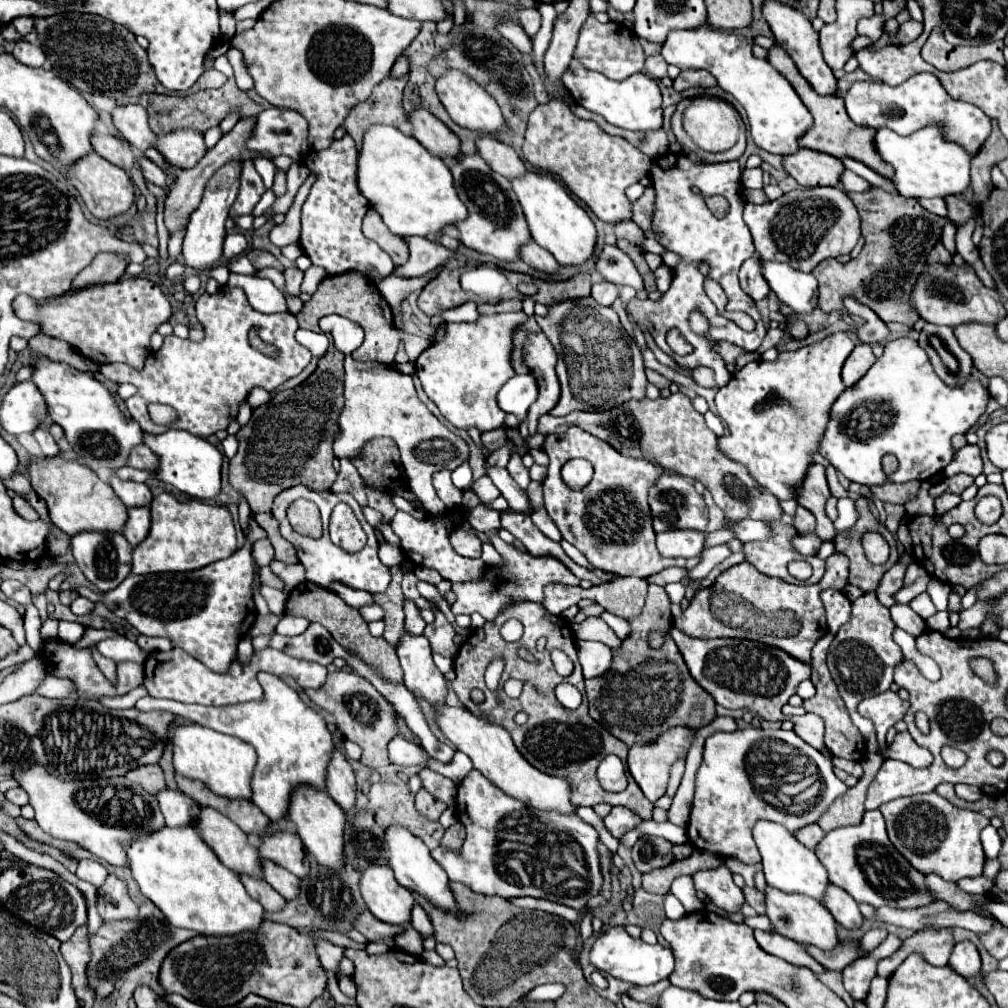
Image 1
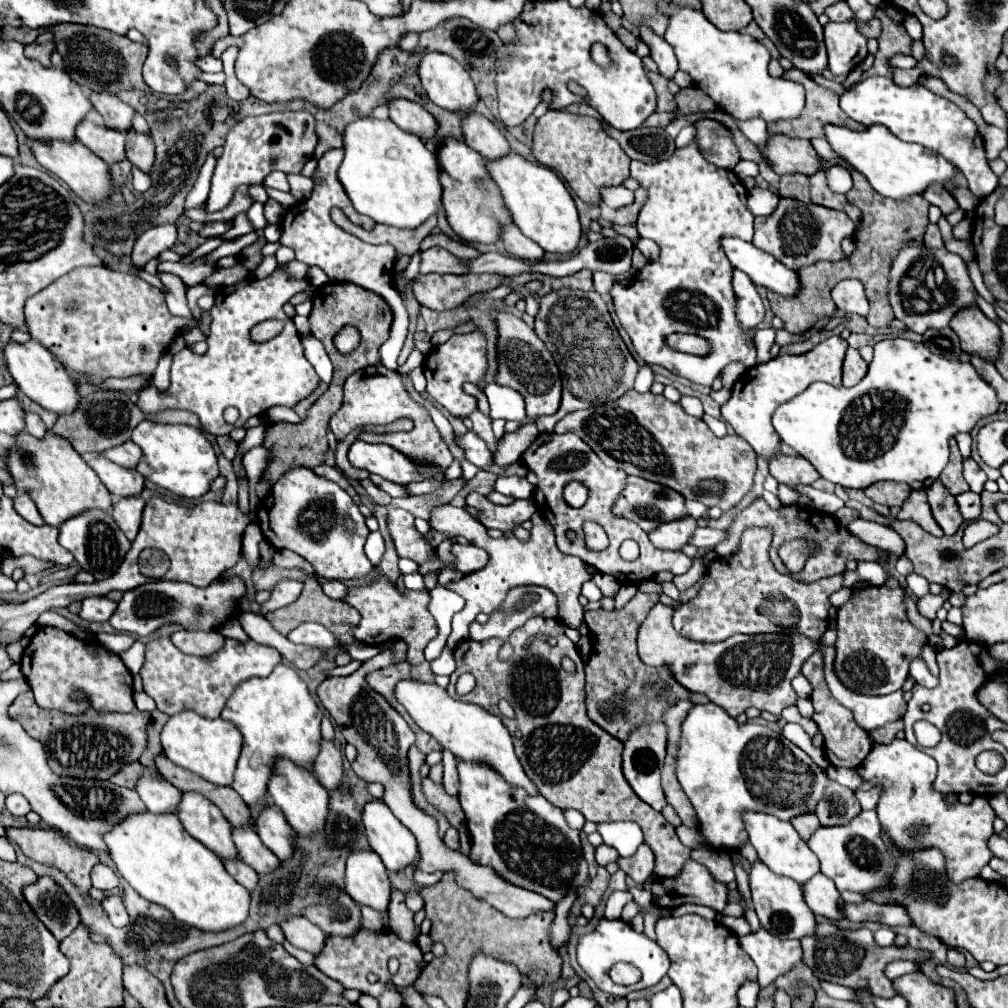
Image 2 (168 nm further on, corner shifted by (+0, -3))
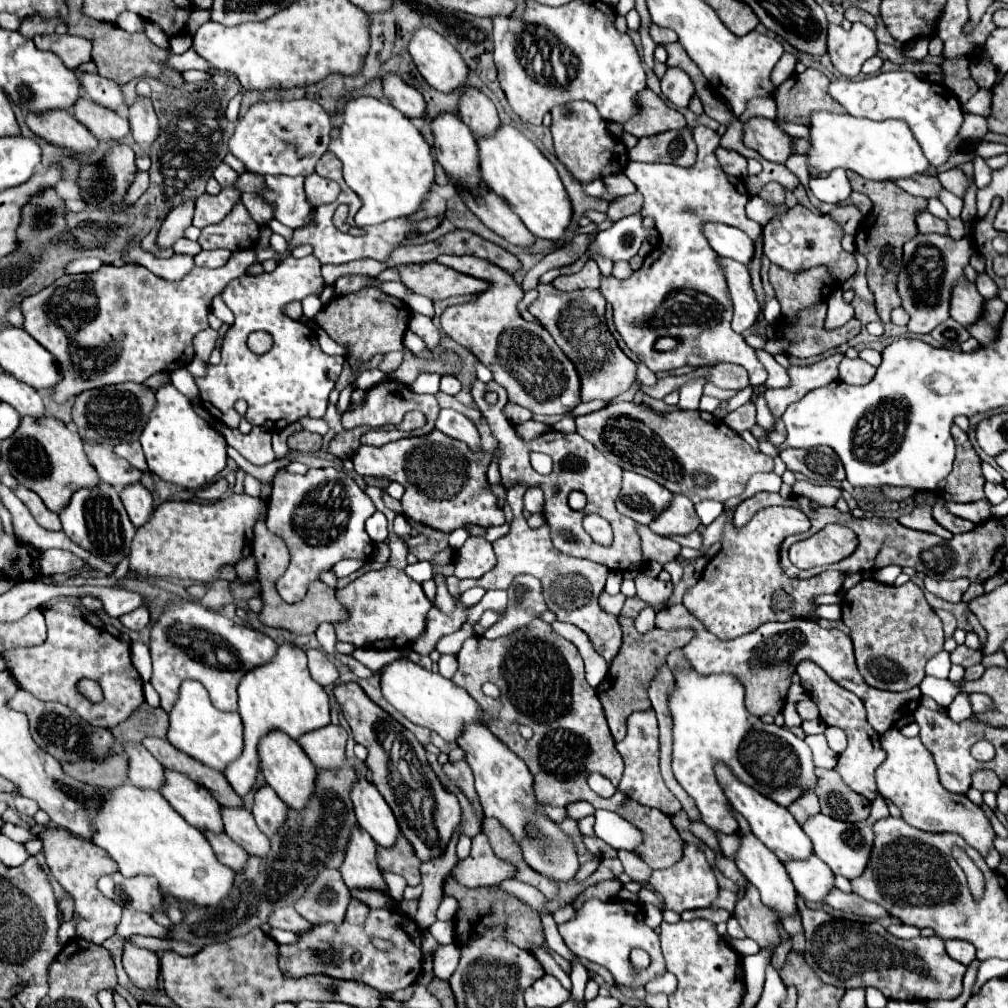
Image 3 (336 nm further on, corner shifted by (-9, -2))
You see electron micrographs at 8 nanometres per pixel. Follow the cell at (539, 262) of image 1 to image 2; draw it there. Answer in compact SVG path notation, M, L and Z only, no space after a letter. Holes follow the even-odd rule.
M508 224L500 230L500 240L502 240L506 252L516 256L516 258L522 258L522 260L540 260L540 258L544 258L544 250L536 242L526 238L514 224Z

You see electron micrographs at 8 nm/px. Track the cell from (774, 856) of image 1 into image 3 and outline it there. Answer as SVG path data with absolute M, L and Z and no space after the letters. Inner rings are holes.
M717 765L715 773L717 773L717 779L719 779L719 783L721 783L727 799L733 803L733 809L737 809L749 821L751 831L755 833L755 837L765 847L769 847L777 855L779 861L787 861L787 859L809 859L809 855L813 853L813 845L809 843L809 837L805 835L805 831L801 829L801 825L793 819L793 815L785 807L769 801L767 797L763 797L755 789L747 787L739 779L733 779L733 773L725 765Z

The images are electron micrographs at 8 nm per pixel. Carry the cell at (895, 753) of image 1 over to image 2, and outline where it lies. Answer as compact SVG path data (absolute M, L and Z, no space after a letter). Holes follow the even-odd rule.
M896 738L890 744L874 744L872 752L858 768L858 774L882 788L876 812L898 848L908 848L910 852L912 848L940 848L944 856L948 856L948 876L956 882L978 876L980 868L992 860L994 854L988 848L988 840L994 834L992 820L996 814L988 800L976 796L968 806L946 802L946 796L932 786L936 778L936 760L914 748L908 740Z

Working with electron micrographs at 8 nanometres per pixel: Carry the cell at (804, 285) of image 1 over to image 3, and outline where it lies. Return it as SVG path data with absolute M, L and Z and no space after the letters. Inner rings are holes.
M707 223L705 237L709 239L711 247L721 257L729 257L729 259L735 259L745 265L749 263L749 259L753 259L755 243L745 233L741 233L737 227L729 227L729 225L721 225L721 223L719 225Z

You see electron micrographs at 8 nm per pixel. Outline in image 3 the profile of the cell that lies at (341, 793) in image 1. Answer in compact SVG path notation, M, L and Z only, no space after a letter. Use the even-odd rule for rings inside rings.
M329 725L303 735L299 745L317 769L337 771L345 765L345 741L347 731L341 725Z

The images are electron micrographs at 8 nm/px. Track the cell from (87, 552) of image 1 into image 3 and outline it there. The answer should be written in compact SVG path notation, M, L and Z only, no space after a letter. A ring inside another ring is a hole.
M99 483L95 489L79 489L71 497L69 505L59 513L59 517L63 523L65 535L73 543L77 543L85 551L105 559L107 563L119 565L129 555L131 541L133 541L137 529L129 521L115 487L111 487L107 483Z

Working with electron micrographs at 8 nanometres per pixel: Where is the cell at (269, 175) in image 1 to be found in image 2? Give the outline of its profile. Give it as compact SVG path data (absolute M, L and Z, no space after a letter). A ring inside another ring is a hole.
M270 172L270 174L266 176L264 184L266 184L266 186L272 186L272 188L276 188L276 190L282 190L282 192L288 192L288 190L290 190L288 178L286 178L284 172Z

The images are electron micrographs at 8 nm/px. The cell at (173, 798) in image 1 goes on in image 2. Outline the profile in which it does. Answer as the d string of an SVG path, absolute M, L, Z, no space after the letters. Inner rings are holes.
M144 768L134 790L146 804L148 812L176 812L176 804L180 802L180 790L168 784L168 780L164 780L156 770L150 768Z

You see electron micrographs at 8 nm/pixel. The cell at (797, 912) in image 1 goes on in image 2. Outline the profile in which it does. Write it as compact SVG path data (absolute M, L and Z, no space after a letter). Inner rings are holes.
M756 860L750 866L748 878L750 878L750 894L752 894L754 910L764 930L784 938L804 938L814 932L816 918L814 912L808 908L808 904L804 904L804 898L800 896L800 884L796 884L788 876L778 876L774 872L768 872L768 866L762 864L760 860Z

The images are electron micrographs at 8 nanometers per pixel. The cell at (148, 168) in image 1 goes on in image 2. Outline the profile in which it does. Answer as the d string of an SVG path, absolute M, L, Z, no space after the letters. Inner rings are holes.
M130 128L126 132L126 158L144 172L150 172L154 164L154 140L150 134L136 132Z

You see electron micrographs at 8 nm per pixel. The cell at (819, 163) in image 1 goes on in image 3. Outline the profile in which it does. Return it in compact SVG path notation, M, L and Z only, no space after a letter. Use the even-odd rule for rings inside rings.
M755 117L743 125L743 131L745 145L759 151L769 161L785 163L793 155L793 137L771 119Z

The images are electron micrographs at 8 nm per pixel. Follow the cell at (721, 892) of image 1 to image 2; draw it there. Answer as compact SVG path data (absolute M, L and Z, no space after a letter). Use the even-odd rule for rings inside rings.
M686 860L680 874L674 878L654 878L650 890L654 904L668 910L682 904L702 904L722 912L728 894L728 888L716 882L708 868L694 860Z

